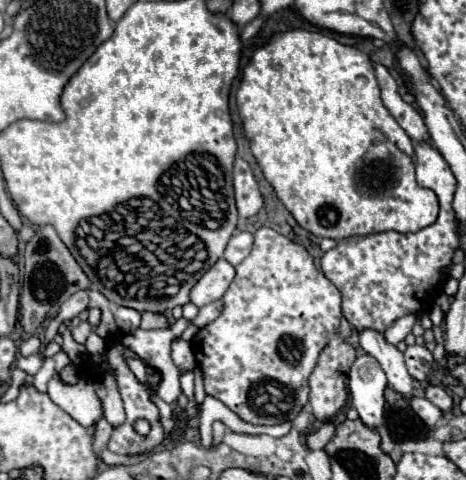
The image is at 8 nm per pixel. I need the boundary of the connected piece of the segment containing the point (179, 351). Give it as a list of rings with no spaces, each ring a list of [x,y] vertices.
[[[176,338],[174,344],[172,344],[172,360],[174,364],[184,372],[192,372],[196,368],[196,360],[194,360],[194,354],[192,354],[192,348],[186,340],[182,338]]]

